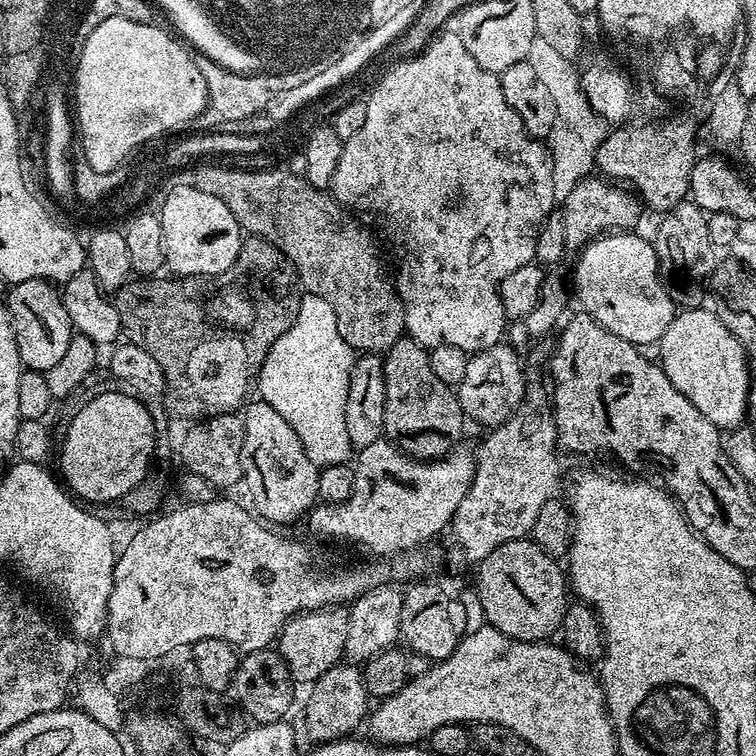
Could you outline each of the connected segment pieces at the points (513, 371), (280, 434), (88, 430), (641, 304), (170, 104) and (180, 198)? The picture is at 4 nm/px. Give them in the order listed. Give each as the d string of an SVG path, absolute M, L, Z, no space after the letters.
M507 342L494 344L473 352L467 357L468 365L460 376L460 388L455 389L460 400L460 408L465 417L476 424L485 424L485 429L497 428L506 422L524 400L526 383L524 384L524 364L520 361L521 353Z
M253 400L242 412L242 480L243 483L248 483L248 492L252 495L251 507L269 525L292 524L299 516L300 519L307 517L317 503L320 468L310 462L310 458L306 458L306 450L298 434L294 434L294 426L290 426L290 422L286 422L286 418L282 418L282 414L278 414L278 410L274 410L274 406L270 406L265 400Z
M117 390L98 394L98 398L79 405L75 411L60 448L59 475L67 491L81 501L89 500L84 501L89 505L123 501L127 492L148 479L148 467L156 452L158 437L147 406L124 390Z
M632 230L601 234L579 249L574 296L580 299L584 307L581 309L587 315L593 316L606 330L618 334L618 338L637 346L655 345L666 334L678 308L672 305L673 293L662 279L653 241L643 240L636 234Z
M120 16L110 17L102 22L100 26L95 27L94 32L90 34L90 38L86 38L86 42L80 51L80 58L74 65L74 77L76 76L74 120L78 125L78 144L83 149L86 160L96 171L114 170L120 163L120 158L129 157L136 152L140 145L150 139L163 137L163 132L172 132L175 128L182 127L183 124L189 125L194 117L202 114L203 108L207 106L207 84L203 81L202 74L198 72L198 67L193 60L193 53L175 35L172 35L173 37L167 36L162 29L155 28L155 26L156 24L152 22L143 24L142 22L128 21Z
M182 187L172 192L171 196L164 196L164 205L158 208L158 215L162 222L162 246L164 247L164 262L167 271L176 276L220 275L230 266L240 254L242 247L242 233L239 222L226 204L214 200L206 191L195 192L194 188Z

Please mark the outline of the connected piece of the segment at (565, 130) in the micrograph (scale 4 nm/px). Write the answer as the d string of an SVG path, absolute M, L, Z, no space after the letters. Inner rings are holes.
M537 35L531 43L527 61L553 95L557 107L548 145L552 156L555 194L557 199L563 200L570 194L570 190L591 175L595 167L597 148L605 140L610 128L608 122L590 106L581 86L581 73L578 68L576 70L571 57L562 54L546 38Z

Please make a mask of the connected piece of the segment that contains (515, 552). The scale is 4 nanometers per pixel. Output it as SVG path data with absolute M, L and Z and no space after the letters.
M525 538L498 546L475 572L474 587L478 598L482 598L487 627L502 630L510 638L545 642L560 632L560 623L570 603L566 572L561 561L546 554L536 541Z

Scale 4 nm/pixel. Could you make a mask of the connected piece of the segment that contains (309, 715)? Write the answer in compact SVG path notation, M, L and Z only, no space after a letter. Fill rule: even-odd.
M352 662L335 664L315 680L307 689L304 706L304 730L309 743L329 743L349 737L359 725L363 725L370 706L370 697L365 690L363 671Z

